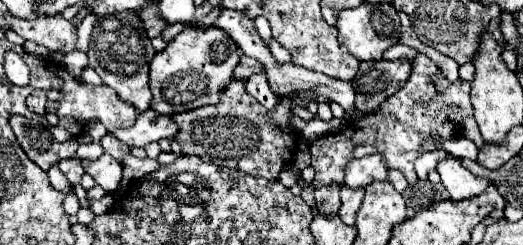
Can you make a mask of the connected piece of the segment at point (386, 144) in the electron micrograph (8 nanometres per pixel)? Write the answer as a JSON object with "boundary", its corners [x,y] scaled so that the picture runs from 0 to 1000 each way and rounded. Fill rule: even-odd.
{"boundary":[[[797,229],[786,269],[786,318],[778,343],[744,392],[728,441],[698,482],[686,490],[667,490],[660,522],[644,547],[625,547],[618,563],[606,563],[595,588],[595,678],[602,694],[602,735],[598,759],[633,759],[648,751],[656,759],[656,686],[660,669],[675,645],[675,612],[690,588],[709,588],[732,629],[732,661],[740,686],[755,686],[774,710],[782,751],[797,751],[797,710],[793,710],[793,653],[813,620],[809,580],[824,571],[828,588],[878,555],[885,531],[881,514],[889,506],[889,482],[904,465],[904,433],[897,416],[901,384],[901,343],[889,327],[859,335],[847,294],[836,278],[836,261],[816,237],[816,229]]]}

